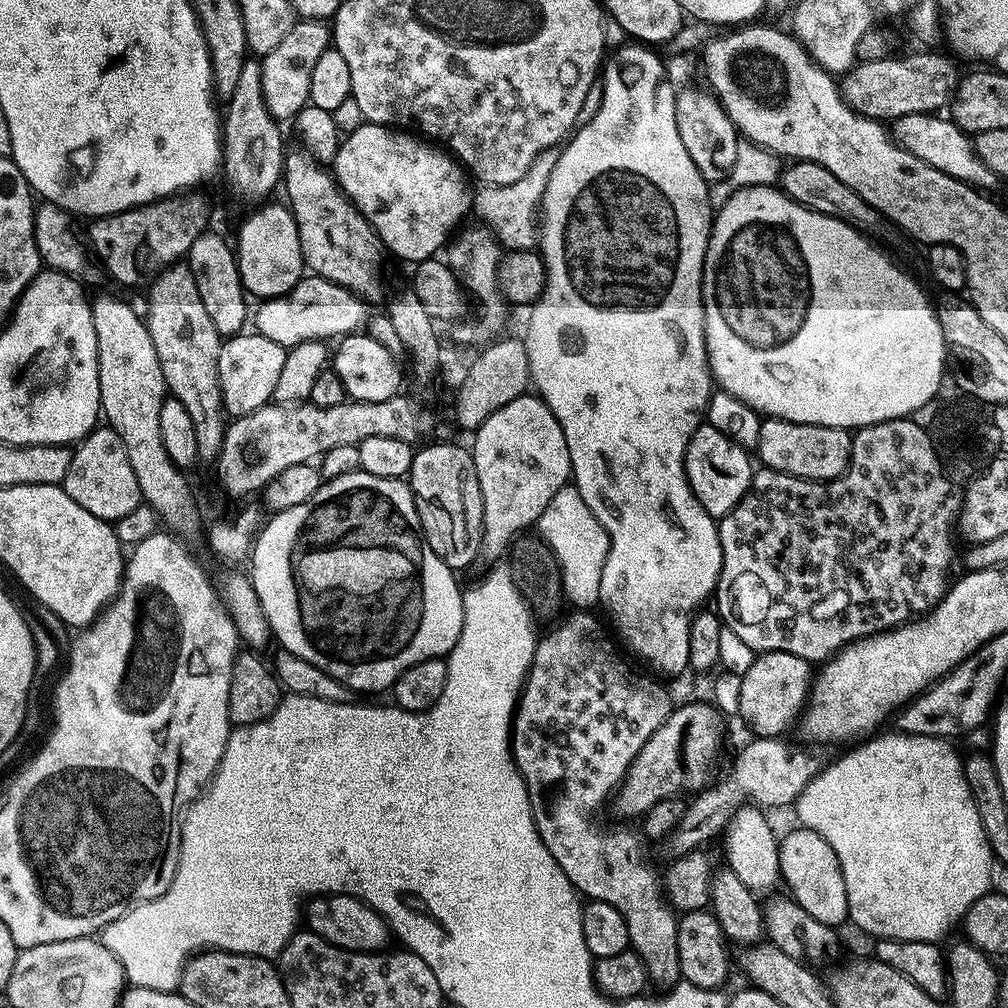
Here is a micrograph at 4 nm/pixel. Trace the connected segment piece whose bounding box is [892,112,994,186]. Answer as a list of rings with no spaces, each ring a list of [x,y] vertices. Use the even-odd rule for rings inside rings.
[[[911,112],[895,119],[892,124],[892,136],[901,148],[922,158],[926,163],[942,170],[948,176],[965,181],[973,186],[984,186],[994,180],[994,173],[980,161],[969,133],[951,119],[942,120],[933,113]]]

